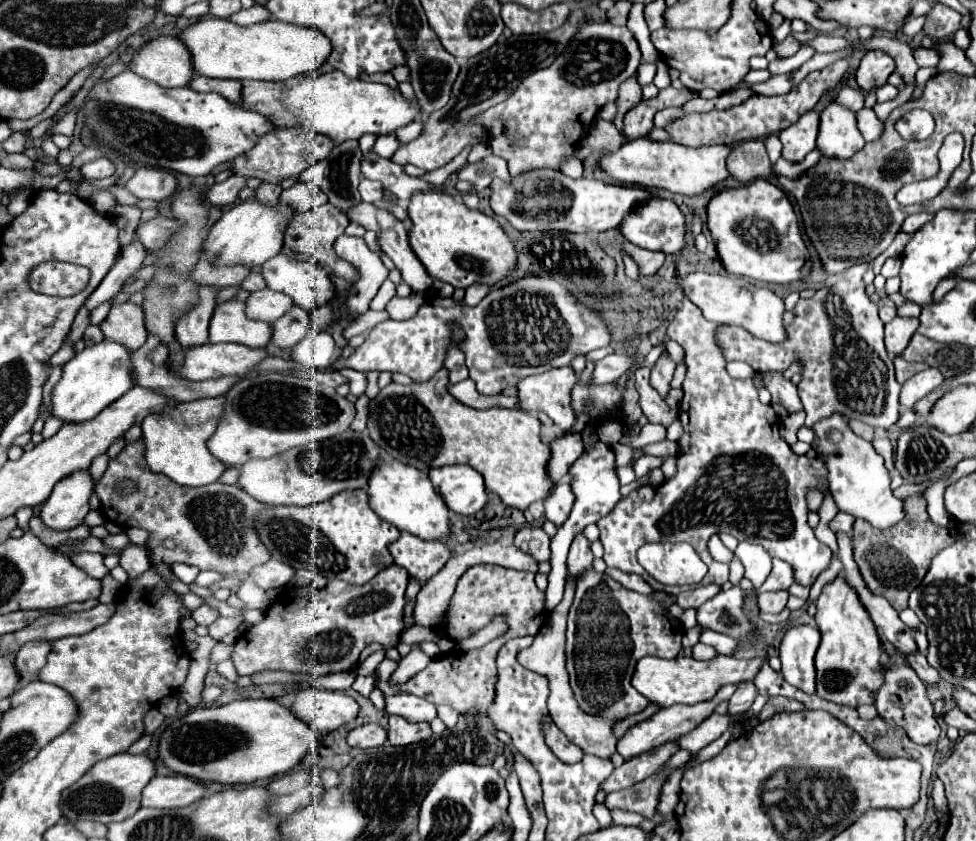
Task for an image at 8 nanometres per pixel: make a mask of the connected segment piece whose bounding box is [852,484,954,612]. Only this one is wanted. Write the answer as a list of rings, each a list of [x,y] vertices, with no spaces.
[[[912,484],[912,490],[900,494],[904,498],[904,520],[888,528],[888,532],[872,528],[872,524],[868,524],[866,520],[856,520],[852,530],[854,560],[860,568],[866,586],[874,594],[884,596],[892,604],[892,608],[896,608],[896,612],[908,608],[908,596],[916,586],[920,586],[920,580],[926,576],[932,556],[936,556],[936,552],[944,550],[954,542],[948,528],[936,526],[930,520],[926,512],[926,500],[920,498],[922,488],[924,486]]]

